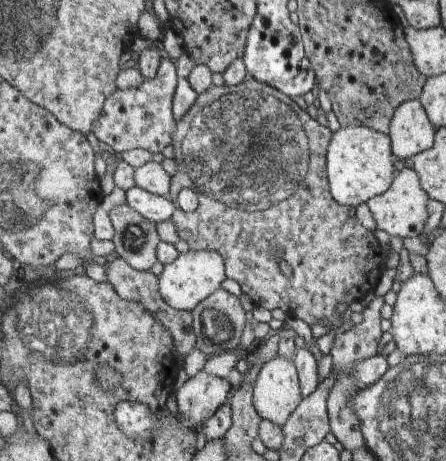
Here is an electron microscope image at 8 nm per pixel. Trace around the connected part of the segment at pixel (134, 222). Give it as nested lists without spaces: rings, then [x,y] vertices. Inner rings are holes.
[[[126,204],[113,207],[108,219],[114,232],[111,241],[119,258],[135,270],[150,270],[156,263],[155,247],[160,242],[155,224]]]

